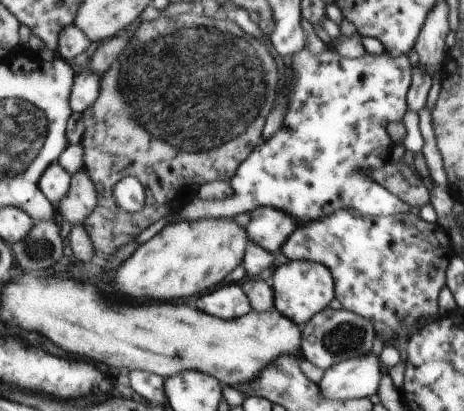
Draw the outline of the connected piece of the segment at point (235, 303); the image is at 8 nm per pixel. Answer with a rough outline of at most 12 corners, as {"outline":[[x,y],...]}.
{"outline":[[241,282],[203,293],[198,309],[224,320],[253,311]]}

